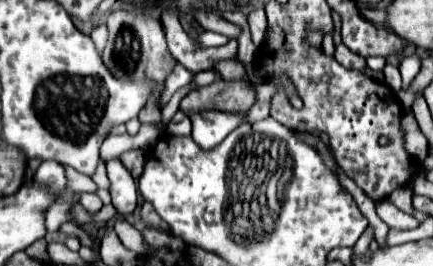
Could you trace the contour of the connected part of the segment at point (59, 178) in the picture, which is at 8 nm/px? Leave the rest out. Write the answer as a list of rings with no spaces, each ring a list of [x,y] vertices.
[[[43,161],[41,167],[35,173],[35,181],[39,185],[51,185],[53,191],[57,189],[65,189],[65,169],[63,165],[59,165],[57,161]]]

